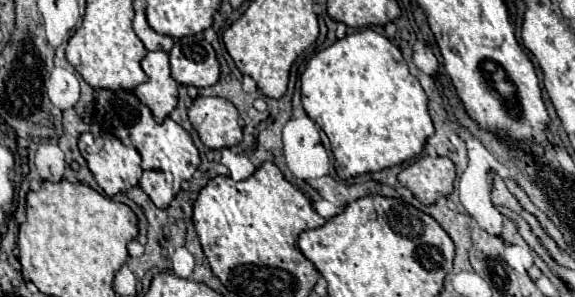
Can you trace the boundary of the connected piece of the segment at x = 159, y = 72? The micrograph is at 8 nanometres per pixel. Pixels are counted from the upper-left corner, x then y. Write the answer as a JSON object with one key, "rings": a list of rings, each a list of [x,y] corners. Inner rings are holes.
{"rings":[[[149,51],[141,61],[149,81],[135,87],[137,99],[149,107],[155,121],[161,123],[177,107],[177,83],[171,77],[165,51]]]}

